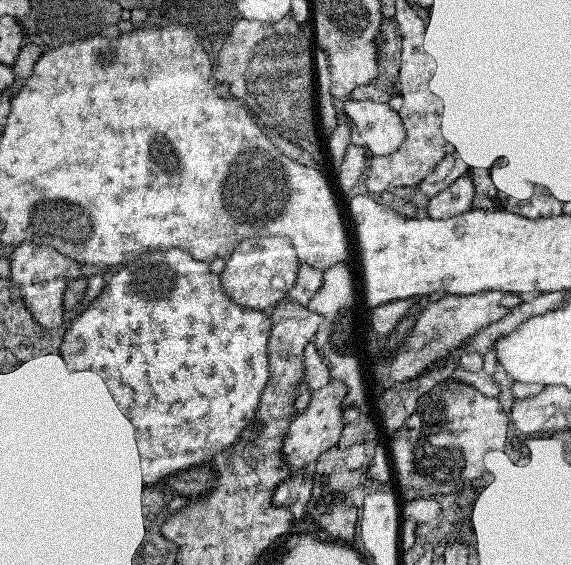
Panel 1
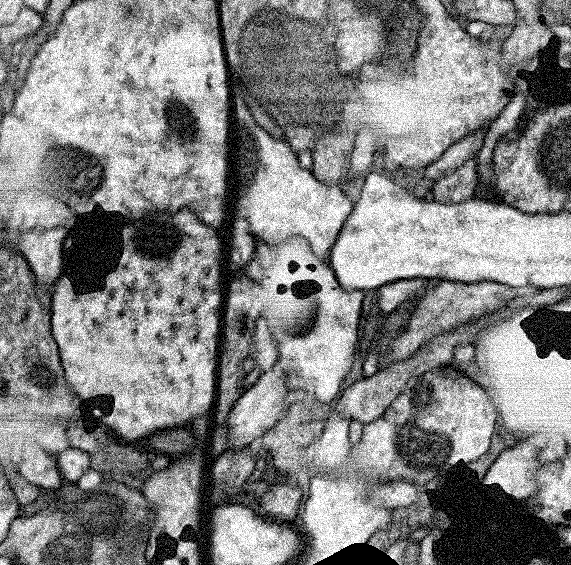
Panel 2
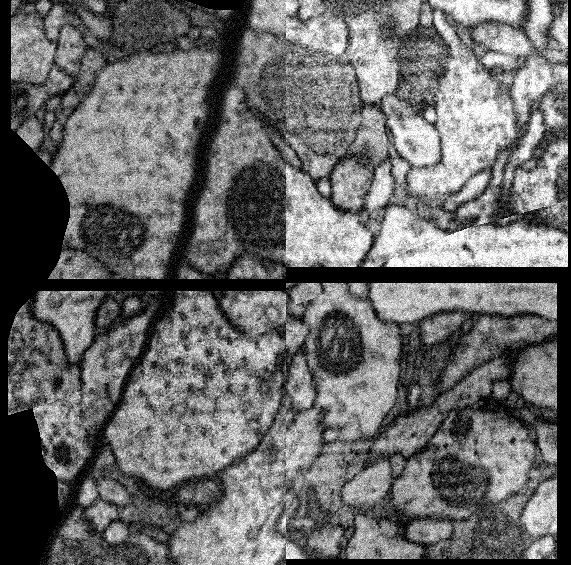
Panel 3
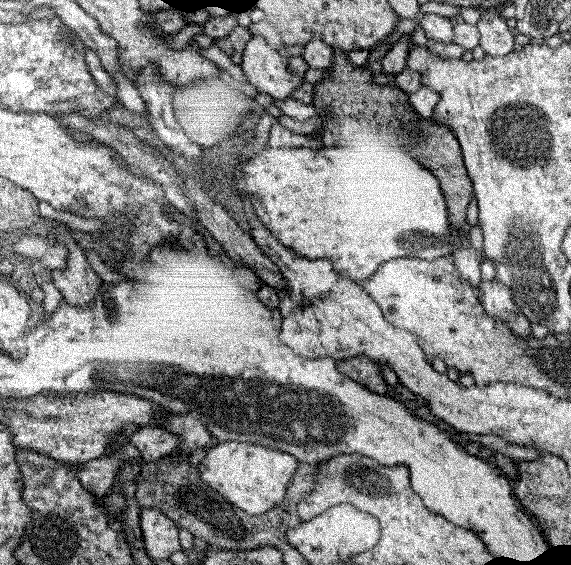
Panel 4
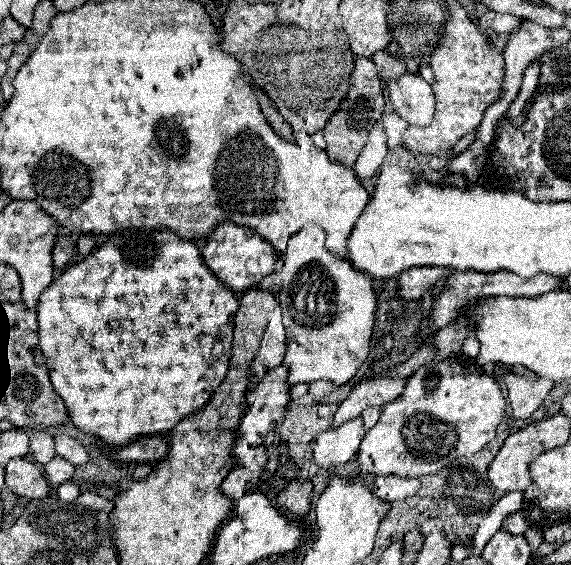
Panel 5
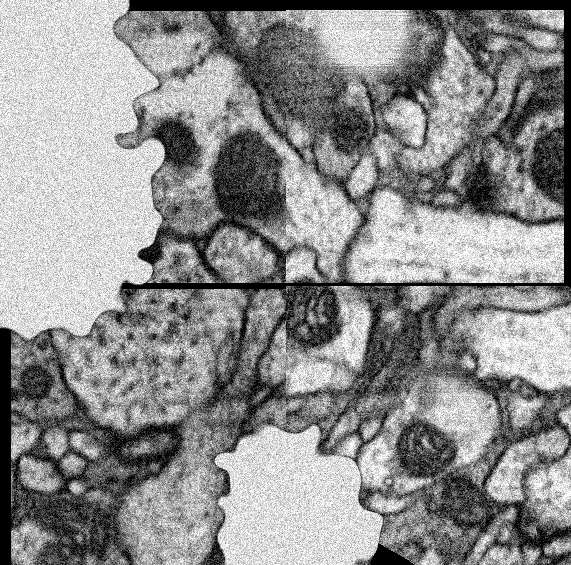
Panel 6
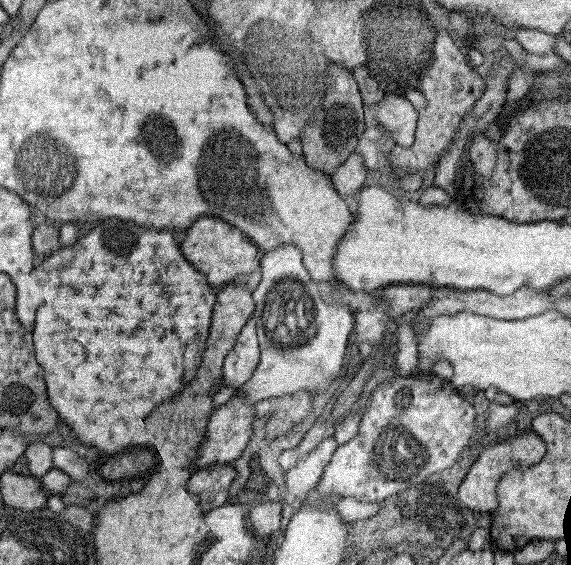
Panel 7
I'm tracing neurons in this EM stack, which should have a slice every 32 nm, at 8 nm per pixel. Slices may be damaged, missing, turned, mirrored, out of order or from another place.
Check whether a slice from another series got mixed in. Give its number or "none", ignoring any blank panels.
4

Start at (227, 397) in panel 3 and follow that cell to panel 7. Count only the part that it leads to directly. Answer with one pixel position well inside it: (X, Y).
(105, 323)

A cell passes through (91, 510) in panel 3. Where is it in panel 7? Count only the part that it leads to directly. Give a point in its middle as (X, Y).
(57, 483)

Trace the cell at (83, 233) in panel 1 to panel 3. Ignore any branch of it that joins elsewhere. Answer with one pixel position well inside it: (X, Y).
(184, 166)

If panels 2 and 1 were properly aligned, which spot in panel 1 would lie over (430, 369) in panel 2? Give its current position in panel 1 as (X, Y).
(437, 384)

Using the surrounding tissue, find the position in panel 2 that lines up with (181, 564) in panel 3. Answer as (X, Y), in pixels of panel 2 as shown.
(154, 511)

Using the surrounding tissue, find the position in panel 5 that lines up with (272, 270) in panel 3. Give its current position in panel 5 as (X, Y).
(252, 235)

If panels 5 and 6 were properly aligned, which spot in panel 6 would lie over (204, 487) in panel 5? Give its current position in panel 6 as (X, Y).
(215, 483)

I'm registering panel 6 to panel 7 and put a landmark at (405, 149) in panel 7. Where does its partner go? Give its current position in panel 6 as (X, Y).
(416, 151)

